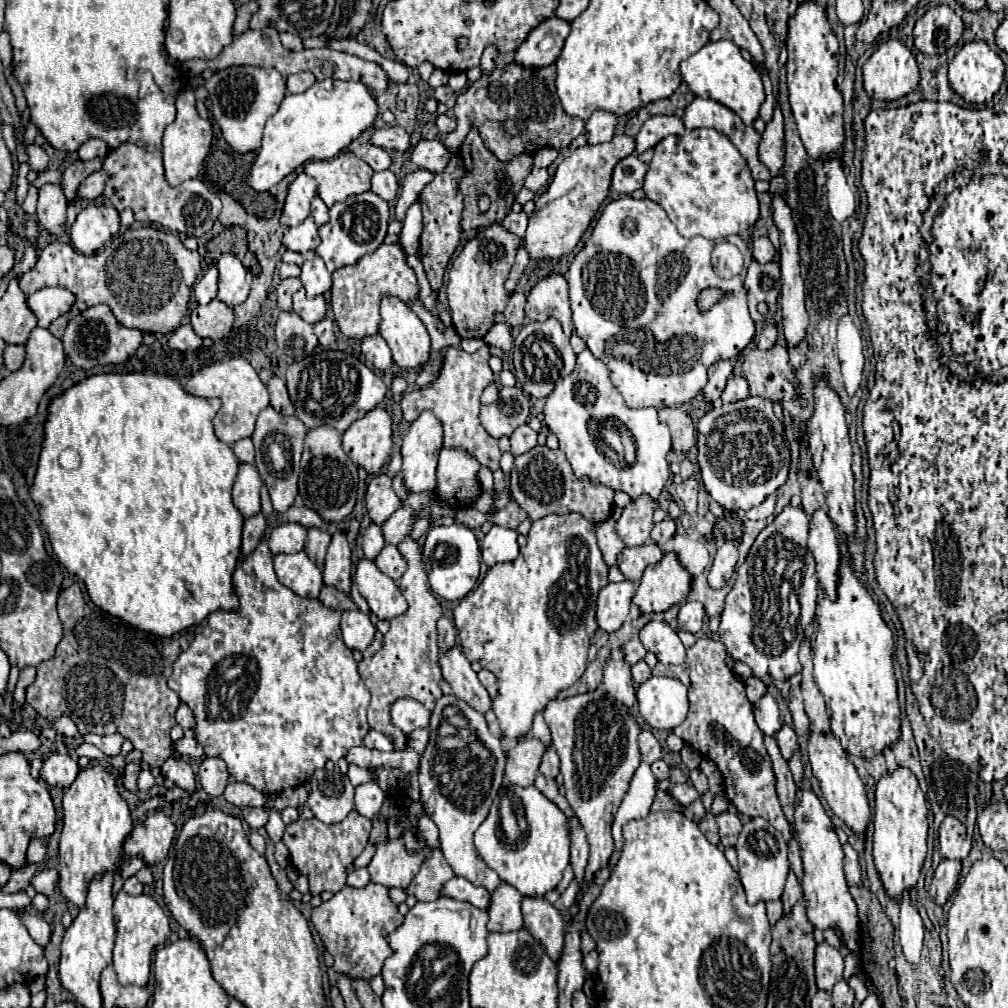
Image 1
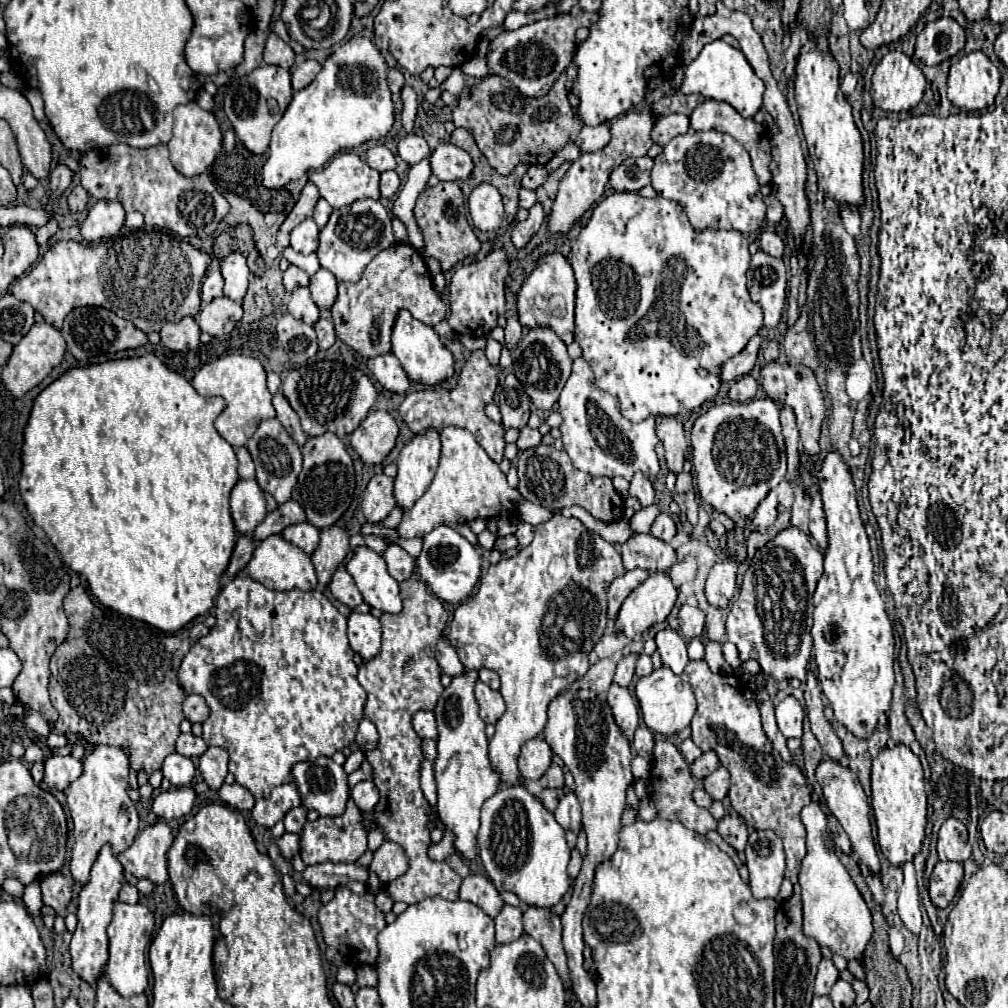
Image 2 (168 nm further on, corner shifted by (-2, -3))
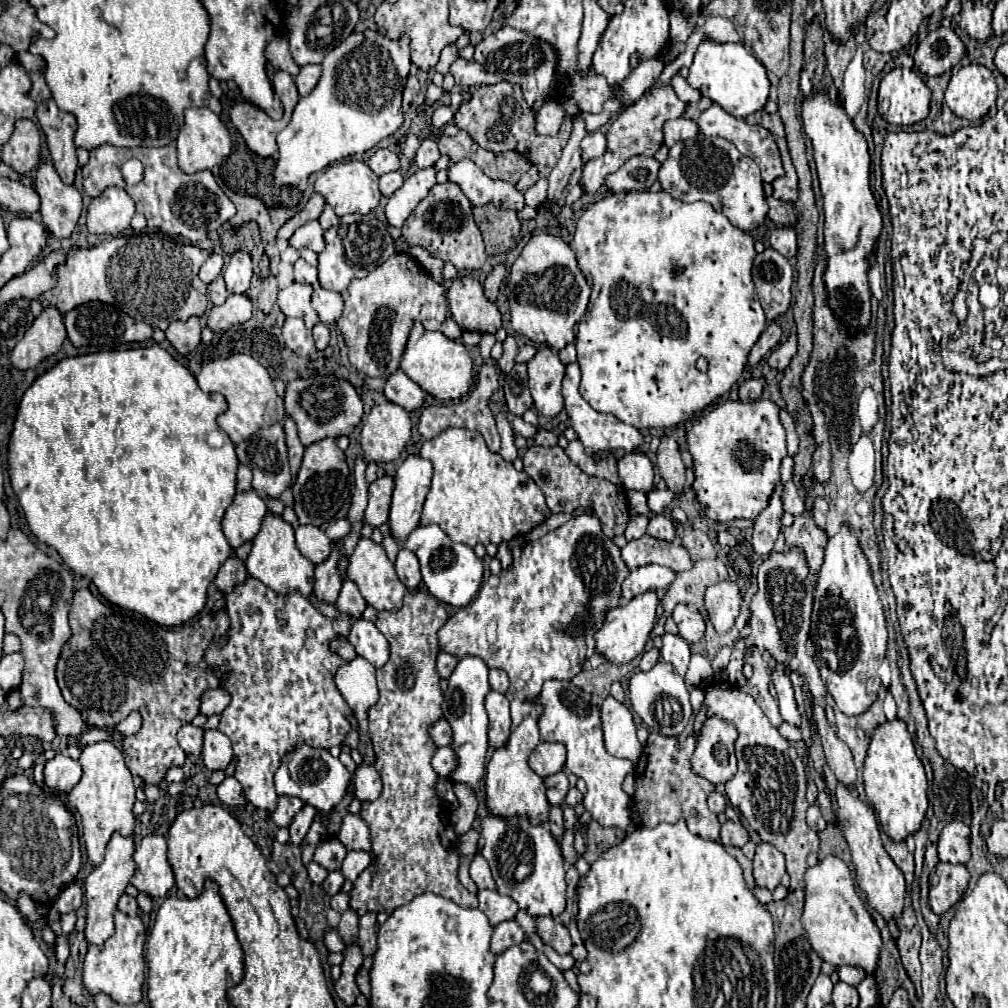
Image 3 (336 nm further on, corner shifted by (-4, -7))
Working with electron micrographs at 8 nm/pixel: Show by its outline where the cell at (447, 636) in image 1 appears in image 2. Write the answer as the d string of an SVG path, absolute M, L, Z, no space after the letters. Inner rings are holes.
M442 636L442 638L438 640L436 660L438 660L438 664L440 664L442 672L444 672L444 674L448 674L448 676L460 676L460 674L464 672L464 666L462 666L462 662L458 660L456 650L452 648L452 644L448 642L448 638L446 638L446 636Z

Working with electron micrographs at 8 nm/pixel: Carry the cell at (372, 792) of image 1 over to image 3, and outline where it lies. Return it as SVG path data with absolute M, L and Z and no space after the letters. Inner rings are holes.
M358 764L354 772L354 794L358 800L376 800L382 792L382 780L374 764Z

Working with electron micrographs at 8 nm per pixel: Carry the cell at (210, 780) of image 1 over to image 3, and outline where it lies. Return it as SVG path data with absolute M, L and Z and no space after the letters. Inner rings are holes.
M218 728L204 730L202 758L204 758L204 764L210 770L226 768L232 760L232 742L230 742L230 738L224 732L220 732Z

